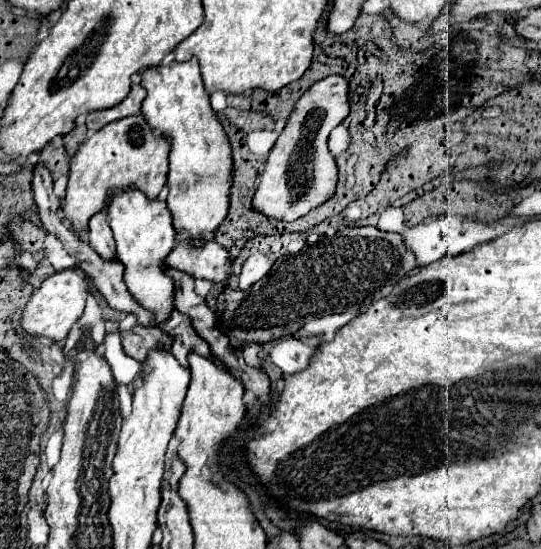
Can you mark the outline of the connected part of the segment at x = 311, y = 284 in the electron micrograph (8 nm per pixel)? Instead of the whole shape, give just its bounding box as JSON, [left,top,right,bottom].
[219,227,419,347]

